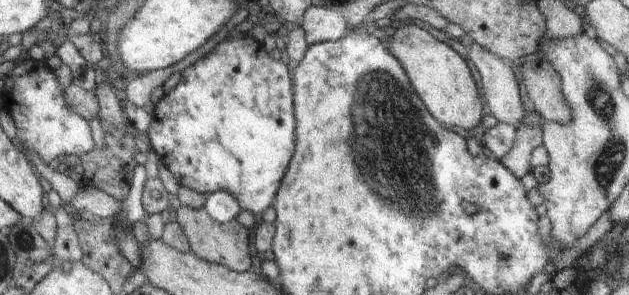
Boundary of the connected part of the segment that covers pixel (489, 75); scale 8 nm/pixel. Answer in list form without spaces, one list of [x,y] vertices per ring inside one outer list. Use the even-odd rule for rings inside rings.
[[[465,39],[465,42],[470,49],[470,59],[482,77],[483,89],[486,91],[484,95],[490,113],[499,122],[518,129],[524,119],[524,109],[520,103],[518,81],[512,69],[482,45],[468,39]]]

